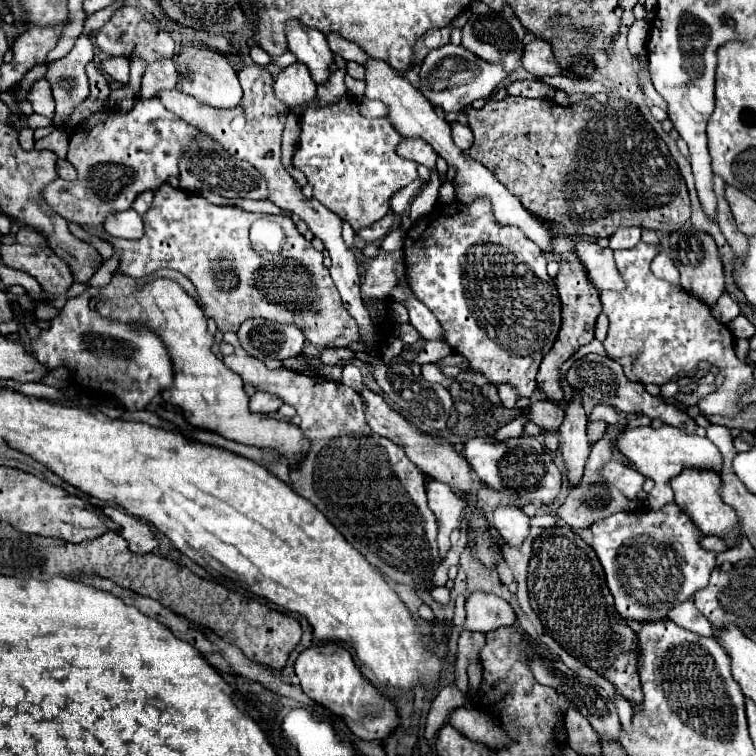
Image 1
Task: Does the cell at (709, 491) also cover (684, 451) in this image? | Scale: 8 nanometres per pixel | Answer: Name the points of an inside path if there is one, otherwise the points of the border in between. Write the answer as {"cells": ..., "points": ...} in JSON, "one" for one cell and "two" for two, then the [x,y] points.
{"cells":"two","points":[[674,500],[674,491],[669,489],[670,482],[682,470],[713,470],[716,471],[716,474],[720,474]]}

